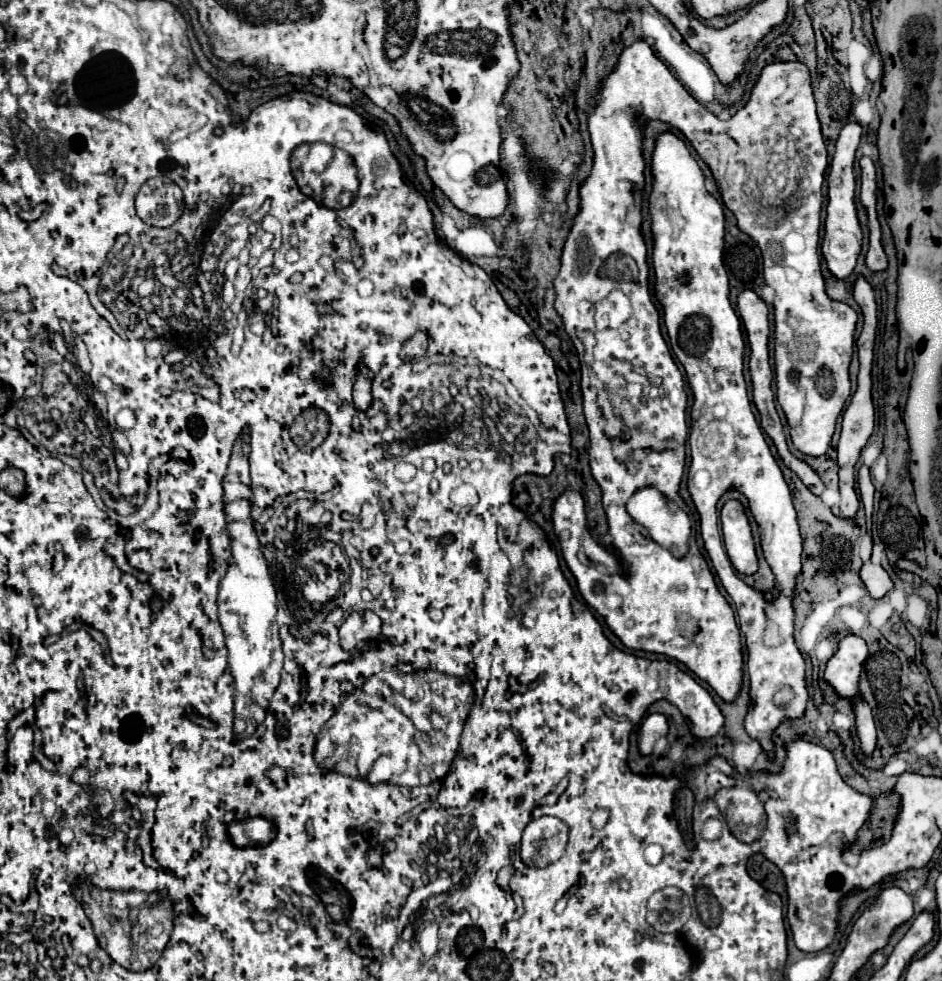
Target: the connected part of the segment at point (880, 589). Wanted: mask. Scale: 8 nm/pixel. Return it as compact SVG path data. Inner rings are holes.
M865 562L861 566L861 572L859 572L863 584L867 586L871 598L883 598L891 588L893 588L893 582L889 578L889 574L883 570L881 564L873 564L873 562Z

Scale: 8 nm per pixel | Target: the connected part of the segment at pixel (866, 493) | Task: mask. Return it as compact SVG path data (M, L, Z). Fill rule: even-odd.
M863 464L857 472L857 484L859 484L859 494L862 504L864 506L866 514L867 529L871 529L873 520L872 515L874 511L874 496L875 486L871 482L871 476L869 476L869 468Z

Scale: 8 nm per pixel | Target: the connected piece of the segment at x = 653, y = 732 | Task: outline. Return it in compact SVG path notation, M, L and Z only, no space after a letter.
M651 714L643 720L639 730L639 750L641 754L651 754L653 744L667 734L667 720L663 714Z

